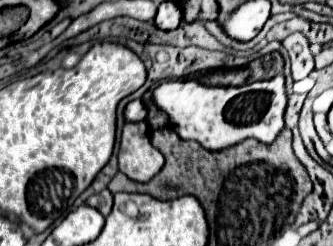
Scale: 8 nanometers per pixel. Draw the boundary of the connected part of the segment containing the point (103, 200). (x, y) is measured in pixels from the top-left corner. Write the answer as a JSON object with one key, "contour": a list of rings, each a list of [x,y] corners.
{"contour":[[[102,190],[102,192],[94,194],[94,196],[90,196],[90,198],[86,200],[86,204],[88,204],[88,206],[98,208],[104,216],[108,216],[108,214],[110,214],[110,210],[112,210],[112,200],[114,200],[112,192],[110,192],[110,190]]]}

